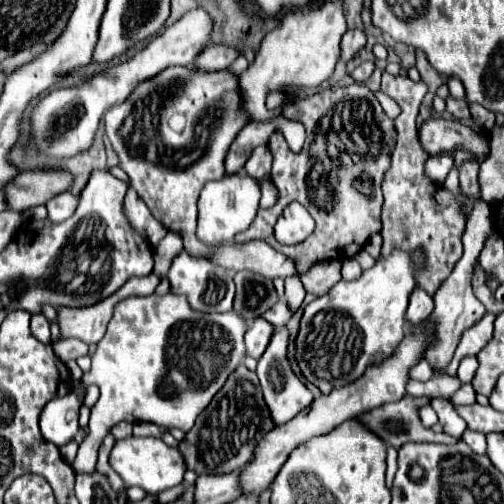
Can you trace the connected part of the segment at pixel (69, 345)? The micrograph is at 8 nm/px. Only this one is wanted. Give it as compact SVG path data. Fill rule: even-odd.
M67 338L67 340L61 340L61 342L55 342L53 344L53 350L55 354L67 362L67 360L77 360L79 356L87 356L87 350L89 346L81 340L75 340L75 338Z

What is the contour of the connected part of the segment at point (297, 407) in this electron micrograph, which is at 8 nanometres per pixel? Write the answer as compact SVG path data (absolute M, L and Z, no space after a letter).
M281 328L281 330L275 330L265 354L261 356L259 364L257 364L257 376L261 380L261 388L263 388L263 396L265 396L265 402L271 410L271 416L273 420L279 424L285 424L289 422L291 418L295 418L305 406L309 406L313 402L313 394L311 390L293 374L291 370L291 364L287 360L287 346L289 346L289 330L287 328Z

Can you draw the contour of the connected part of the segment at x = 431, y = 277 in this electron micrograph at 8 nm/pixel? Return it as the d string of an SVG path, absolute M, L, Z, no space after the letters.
M383 72L381 92L393 98L401 106L401 116L395 120L397 144L391 154L391 166L383 176L383 210L381 210L381 238L383 250L381 256L389 256L395 248L415 250L417 246L425 246L425 254L429 254L429 270L421 274L419 286L427 290L427 294L435 294L437 286L449 276L457 260L461 258L461 234L465 230L465 214L463 206L447 188L429 180L425 176L425 160L427 154L417 138L417 112L419 104L427 92L425 82L413 82L403 76L391 76Z

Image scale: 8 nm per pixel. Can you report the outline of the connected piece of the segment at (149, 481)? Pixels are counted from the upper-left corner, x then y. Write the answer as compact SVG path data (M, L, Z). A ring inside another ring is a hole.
M123 438L111 452L111 466L119 472L125 486L141 486L147 494L159 494L183 482L187 464L177 448L167 446L161 438Z

